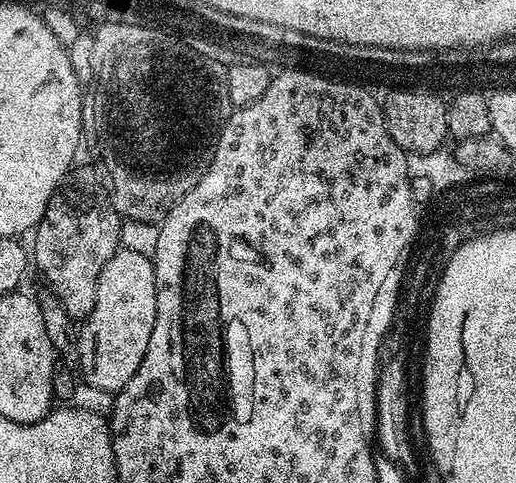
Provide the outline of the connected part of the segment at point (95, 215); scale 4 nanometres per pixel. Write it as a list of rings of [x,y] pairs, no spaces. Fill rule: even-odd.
[[[97,170],[70,171],[60,180],[60,186],[54,191],[39,225],[34,230],[30,253],[34,258],[34,269],[44,276],[47,288],[60,303],[66,315],[73,319],[83,319],[94,311],[94,299],[98,291],[98,275],[102,275],[102,267],[110,263],[110,259],[120,248],[120,222],[122,218],[112,206],[104,183],[100,180]]]

